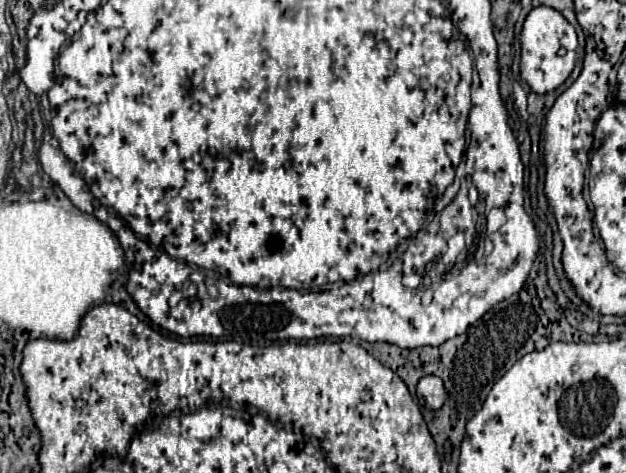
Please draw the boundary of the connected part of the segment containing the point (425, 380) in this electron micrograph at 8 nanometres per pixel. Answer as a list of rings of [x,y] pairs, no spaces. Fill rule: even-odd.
[[[434,374],[422,376],[418,386],[416,386],[416,392],[418,392],[418,398],[424,402],[424,406],[430,410],[440,408],[444,404],[444,398],[446,398],[444,382],[442,382],[442,378],[438,378]]]

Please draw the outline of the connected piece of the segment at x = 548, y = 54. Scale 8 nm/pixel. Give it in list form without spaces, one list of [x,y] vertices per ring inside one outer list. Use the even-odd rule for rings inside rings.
[[[548,6],[534,8],[524,20],[520,44],[522,44],[520,74],[536,94],[556,90],[570,76],[576,62],[578,38],[576,30],[570,26],[570,22],[566,22],[566,18],[562,18],[562,14],[558,14],[558,10],[550,10]]]

